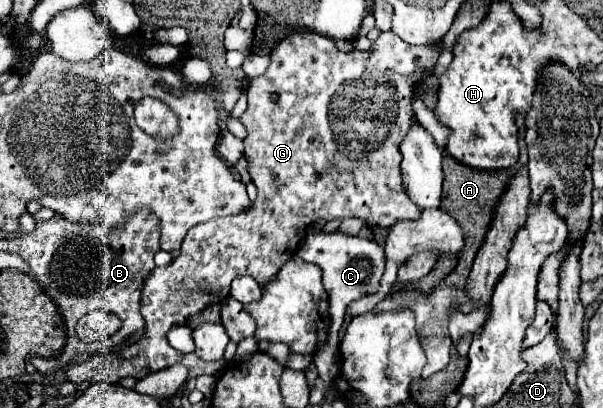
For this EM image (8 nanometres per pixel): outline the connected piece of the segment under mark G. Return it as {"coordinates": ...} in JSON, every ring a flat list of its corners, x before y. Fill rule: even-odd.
{"coordinates":[[294,32,286,36,272,52,268,70,252,78,246,96,248,110,242,114,242,124,248,134,244,138,244,156,248,160,248,174,258,186,258,198,252,202,244,214,224,220,210,220,200,228,192,228,188,238,184,238,180,254,172,264,164,268,154,268,144,280,140,314,146,322,142,338,130,344,124,352,94,354,88,362,68,364,66,380,74,384,96,384,104,380,122,380,126,376,146,378,158,370,164,370,182,360,182,352,174,350,166,338,172,326,186,326,190,318,200,314,206,306,218,304,228,298,230,282,236,276,248,274,260,286,270,282,274,274,296,254,298,242,306,228,318,220,332,218,364,218,372,226,390,228,400,218,416,220,420,216,418,206,414,206,402,190,400,144,406,136,408,126,416,122,412,108,412,98,418,84,430,76,430,66,442,54,442,44,434,46,410,46,402,42,394,32,384,32,372,44,368,52,360,50,340,50,336,40,316,34,316,32]]}

